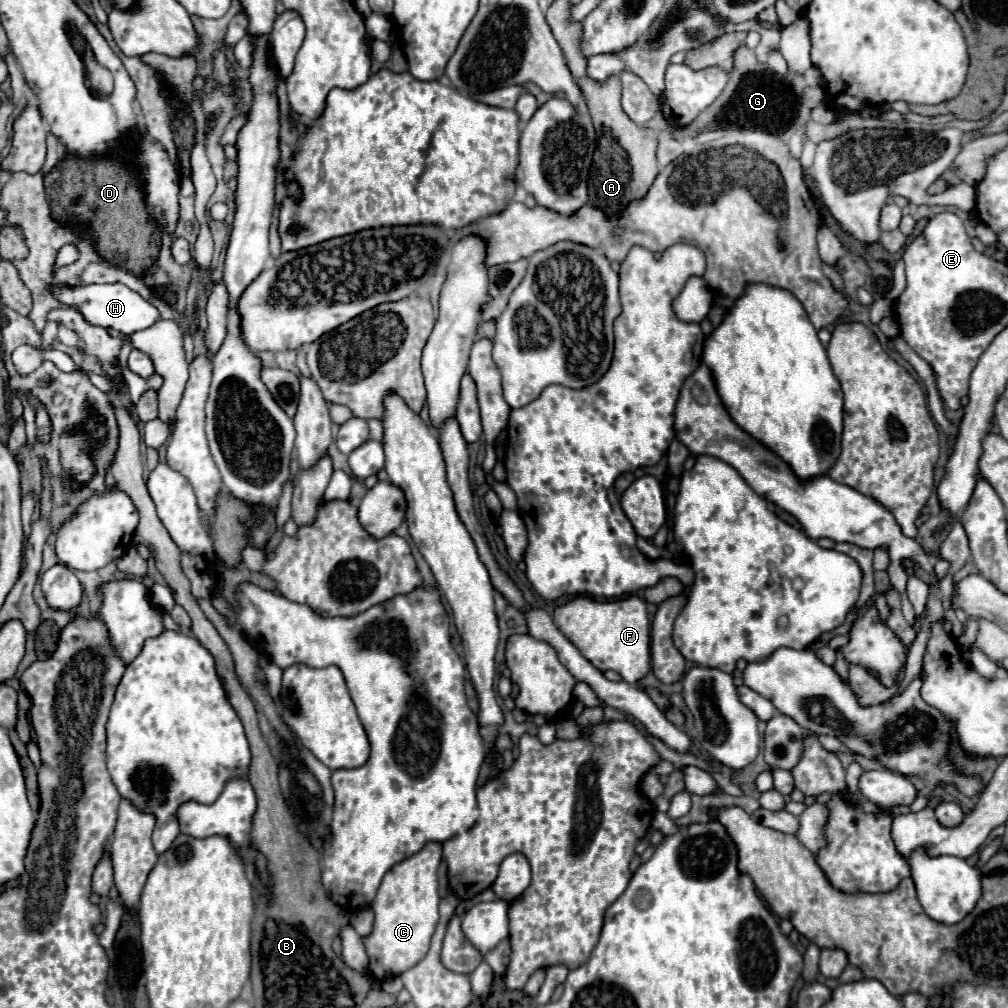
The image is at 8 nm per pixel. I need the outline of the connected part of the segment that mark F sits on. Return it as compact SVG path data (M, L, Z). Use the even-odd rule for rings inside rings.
M630 595L614 601L574 597L556 607L554 623L596 669L612 669L630 685L638 683L650 671L650 621L646 603L640 597Z

